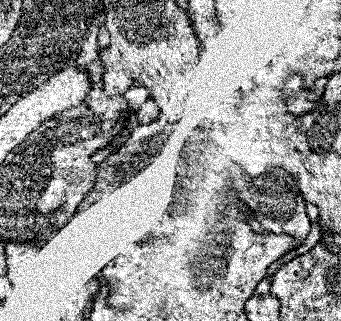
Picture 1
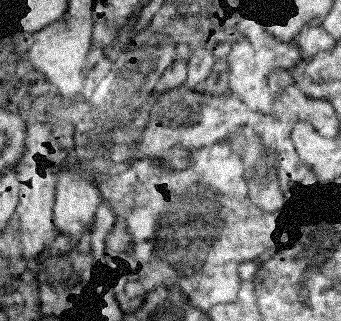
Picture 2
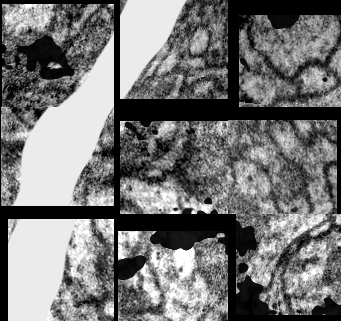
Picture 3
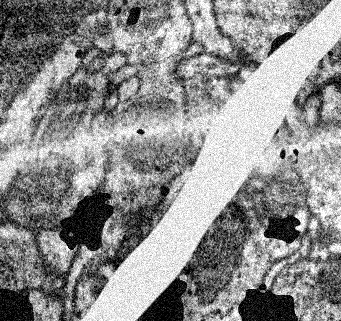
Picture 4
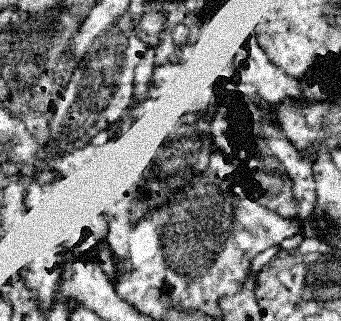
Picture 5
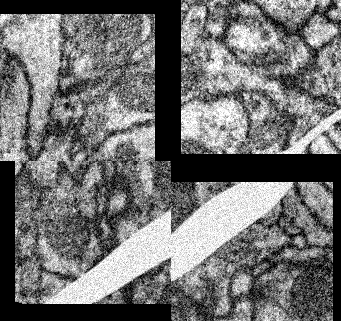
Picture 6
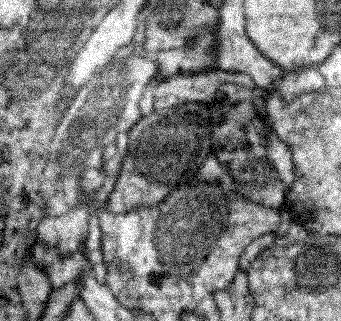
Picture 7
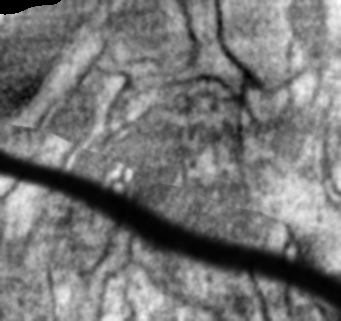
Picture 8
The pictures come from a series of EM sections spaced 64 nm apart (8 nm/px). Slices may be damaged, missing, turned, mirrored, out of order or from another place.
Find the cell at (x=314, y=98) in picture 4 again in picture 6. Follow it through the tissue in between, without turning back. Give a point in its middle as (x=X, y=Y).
(x=320, y=29)

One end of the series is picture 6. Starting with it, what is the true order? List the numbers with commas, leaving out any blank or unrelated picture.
6, 2, 3, 5, 7, 8, 4, 1

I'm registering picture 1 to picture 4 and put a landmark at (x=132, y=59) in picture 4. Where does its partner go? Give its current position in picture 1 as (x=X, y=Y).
(x=145, y=72)

